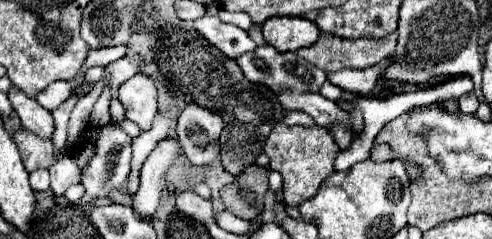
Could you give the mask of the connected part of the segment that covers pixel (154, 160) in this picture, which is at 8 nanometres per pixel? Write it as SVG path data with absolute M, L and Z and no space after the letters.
M161 140L141 168L141 186L133 194L133 212L137 218L151 222L159 206L161 192L165 190L165 172L179 156L179 144L175 140Z

